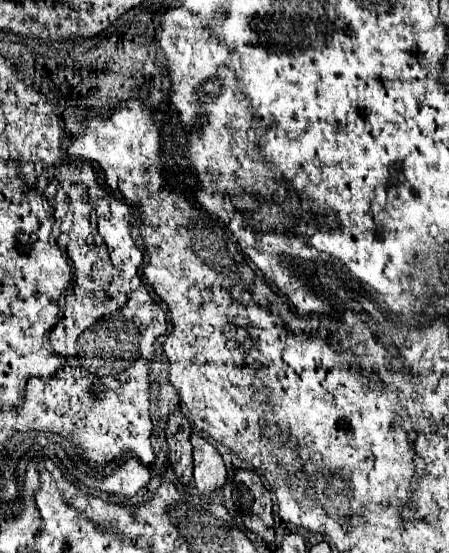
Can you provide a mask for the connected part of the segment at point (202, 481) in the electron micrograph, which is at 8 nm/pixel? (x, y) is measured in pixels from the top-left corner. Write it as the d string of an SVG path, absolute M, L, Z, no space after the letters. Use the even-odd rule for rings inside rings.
M191 434L191 444L193 444L193 478L195 486L201 494L211 494L215 488L221 488L225 484L225 464L215 446L205 440L199 434Z

